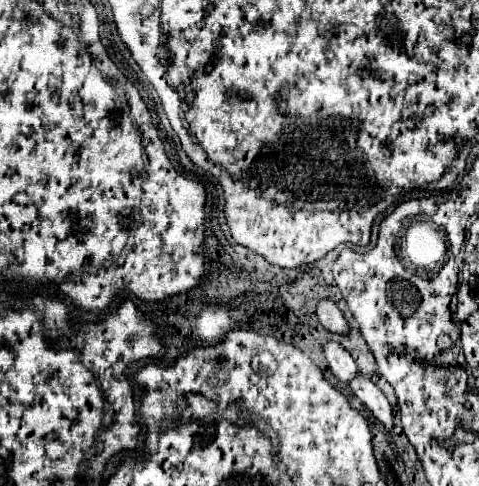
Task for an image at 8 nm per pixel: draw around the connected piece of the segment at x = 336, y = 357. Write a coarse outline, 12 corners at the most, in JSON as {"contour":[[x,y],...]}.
{"contour":[[327,342],[323,352],[339,382],[359,374],[355,360],[341,344]]}

